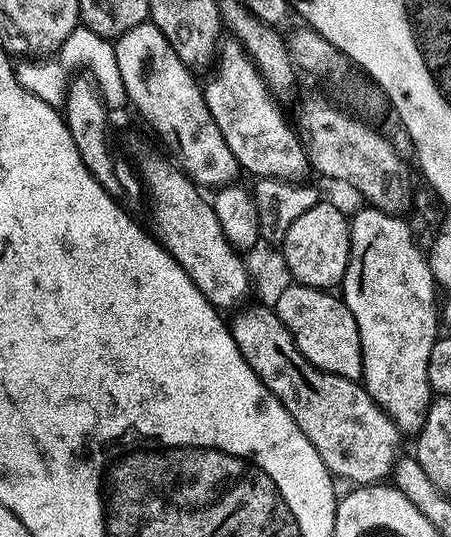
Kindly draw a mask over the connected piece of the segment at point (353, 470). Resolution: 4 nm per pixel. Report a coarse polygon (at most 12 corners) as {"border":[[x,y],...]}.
{"border":[[299,419],[333,476],[391,476],[402,432],[384,419]]}

